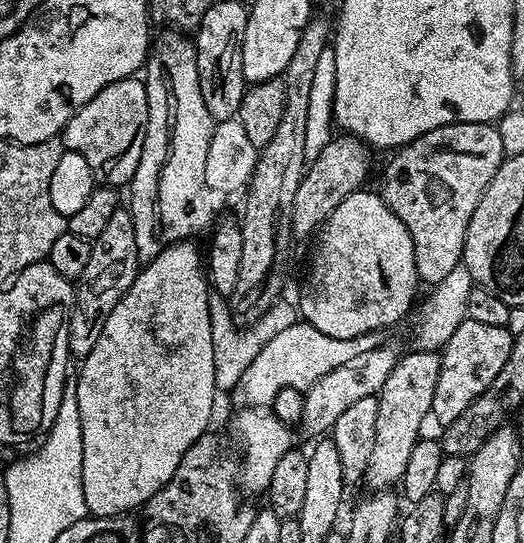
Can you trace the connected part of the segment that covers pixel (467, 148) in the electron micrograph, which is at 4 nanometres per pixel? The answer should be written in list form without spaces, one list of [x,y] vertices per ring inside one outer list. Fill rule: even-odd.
[[[492,122],[452,123],[431,129],[431,133],[423,133],[406,147],[400,148],[393,157],[385,167],[385,184],[379,187],[380,194],[411,235],[415,269],[420,282],[425,285],[439,284],[447,273],[451,273],[451,269],[455,269],[455,265],[463,262],[471,213],[475,213],[475,205],[479,205],[491,177],[495,177],[506,158],[503,140]]]

